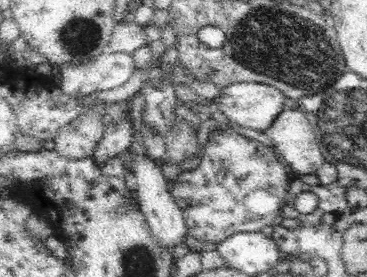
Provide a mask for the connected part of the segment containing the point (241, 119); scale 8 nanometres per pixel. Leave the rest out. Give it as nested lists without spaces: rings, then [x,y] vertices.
[[[234,83],[225,86],[221,93],[214,98],[214,107],[220,108],[238,126],[265,132],[276,120],[276,116],[284,110],[284,100],[286,100],[286,95],[281,90],[267,84]]]

